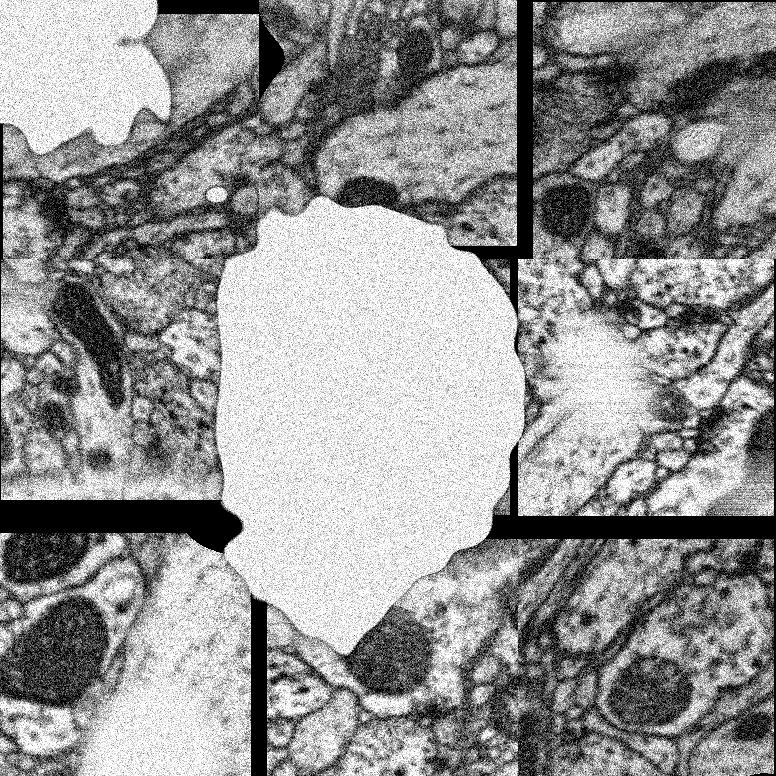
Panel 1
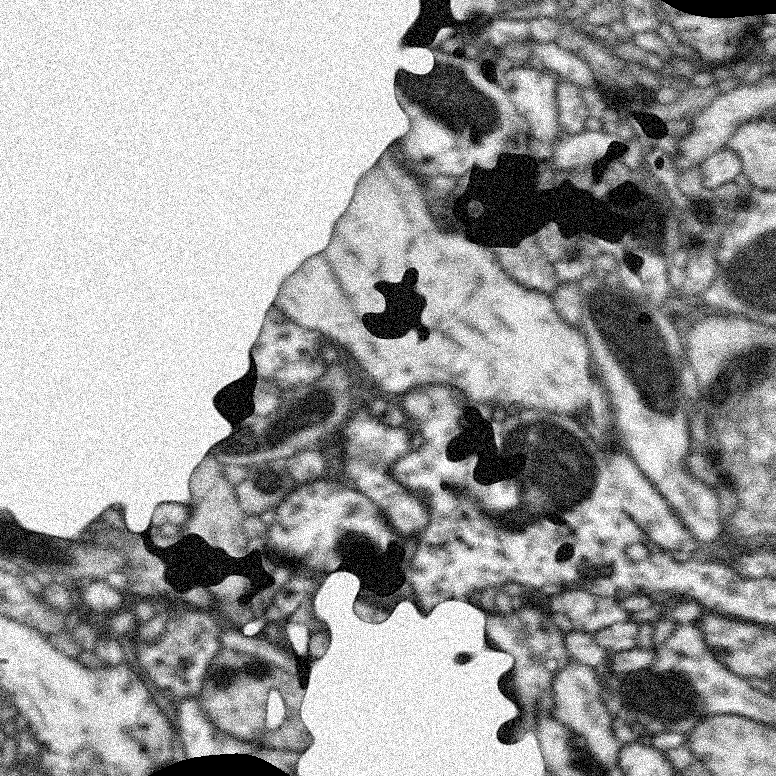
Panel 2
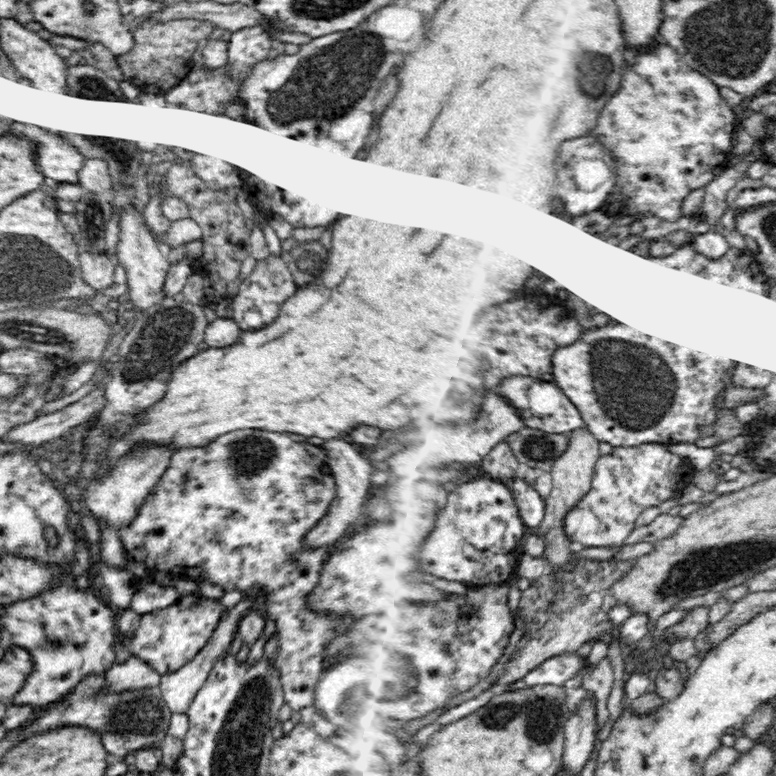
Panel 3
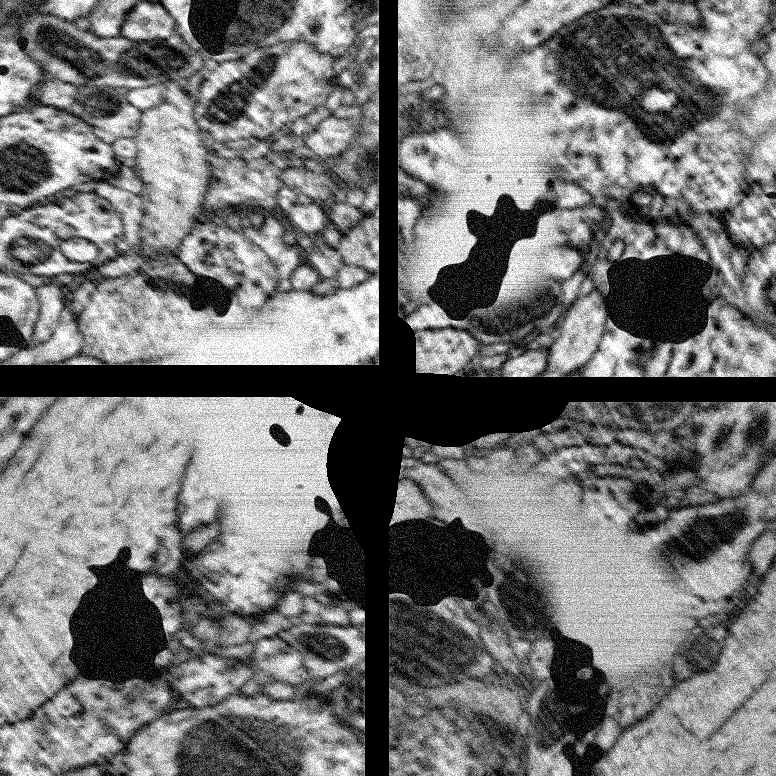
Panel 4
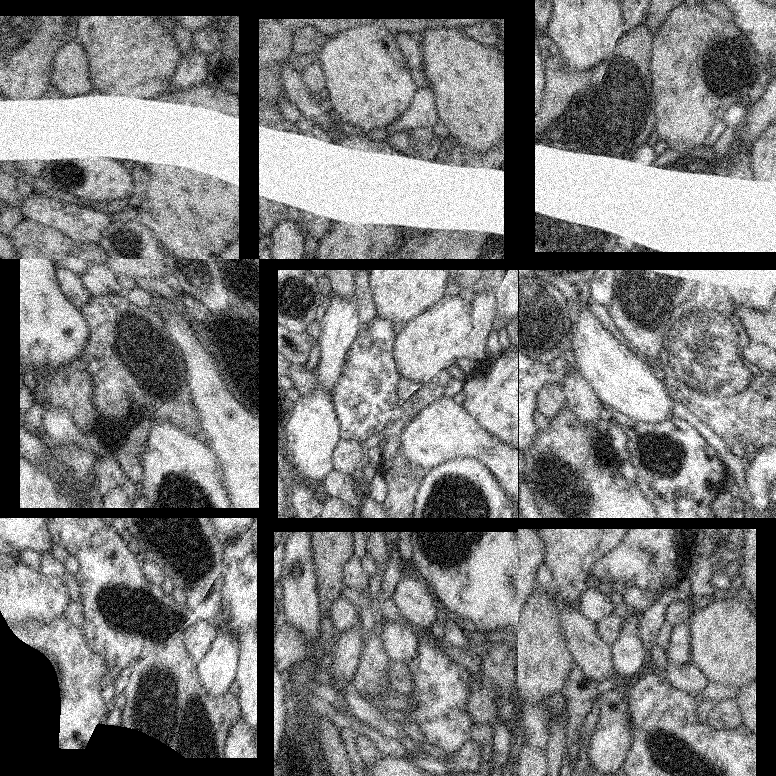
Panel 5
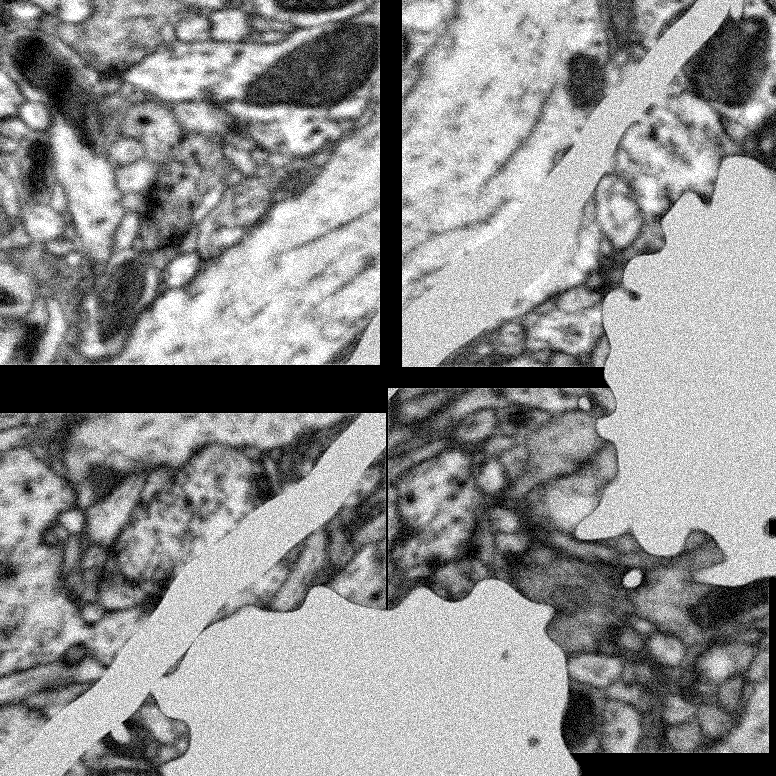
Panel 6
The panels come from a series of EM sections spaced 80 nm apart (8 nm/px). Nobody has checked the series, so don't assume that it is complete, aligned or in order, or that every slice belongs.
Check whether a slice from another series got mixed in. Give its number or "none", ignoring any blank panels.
5

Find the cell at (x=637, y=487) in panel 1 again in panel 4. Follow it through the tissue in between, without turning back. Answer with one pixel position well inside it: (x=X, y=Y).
(x=524, y=369)

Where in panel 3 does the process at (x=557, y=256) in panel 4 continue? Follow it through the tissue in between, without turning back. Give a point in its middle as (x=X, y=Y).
(x=133, y=675)

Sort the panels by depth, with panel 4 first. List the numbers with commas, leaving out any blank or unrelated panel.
4, 2, 3, 6, 1

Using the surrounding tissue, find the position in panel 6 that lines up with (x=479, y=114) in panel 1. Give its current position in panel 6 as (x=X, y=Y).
(x=187, y=334)

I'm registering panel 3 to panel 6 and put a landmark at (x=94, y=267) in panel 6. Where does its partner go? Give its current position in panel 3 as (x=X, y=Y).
(x=134, y=312)

